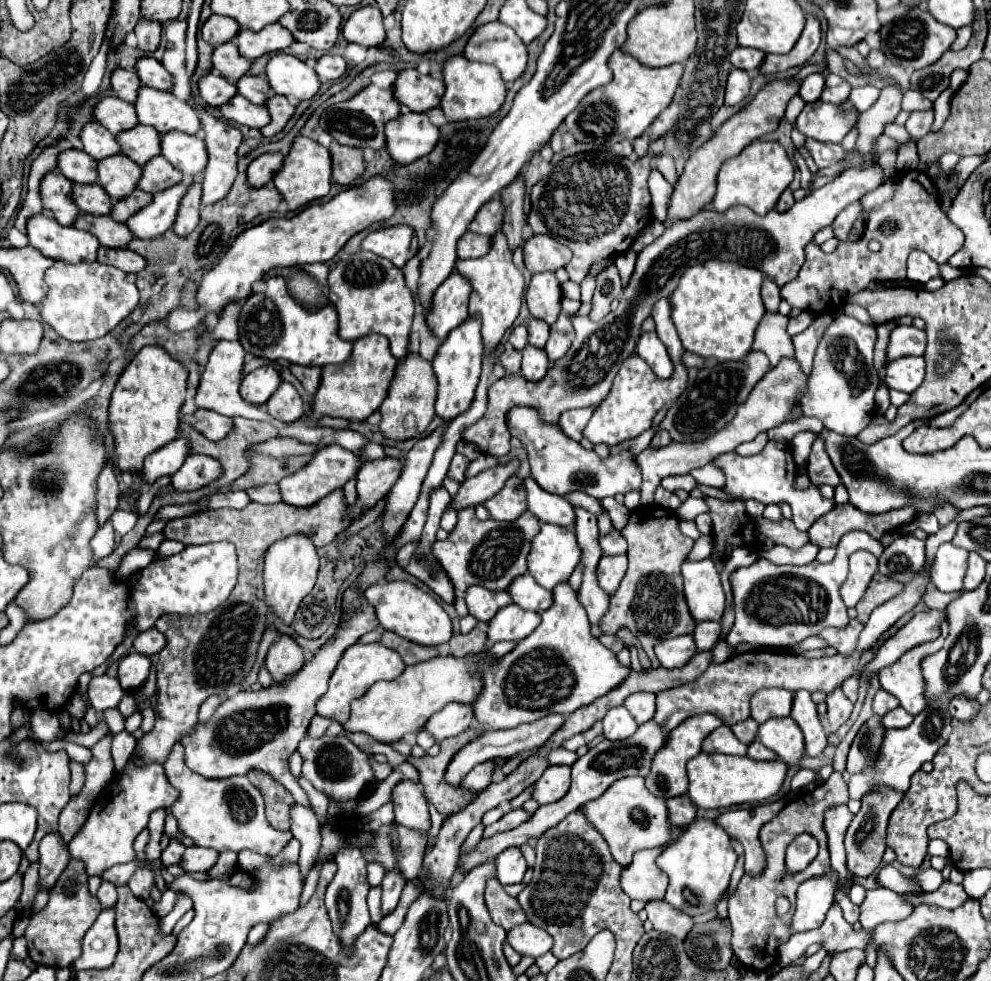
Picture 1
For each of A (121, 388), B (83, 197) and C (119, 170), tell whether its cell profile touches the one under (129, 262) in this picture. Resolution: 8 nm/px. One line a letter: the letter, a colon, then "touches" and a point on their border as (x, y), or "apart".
A: apart
B: apart
C: apart

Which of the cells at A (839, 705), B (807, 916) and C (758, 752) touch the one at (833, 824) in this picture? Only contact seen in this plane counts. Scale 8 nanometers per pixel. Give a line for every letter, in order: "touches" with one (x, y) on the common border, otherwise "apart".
A: apart
B: touches (837, 877)
C: apart

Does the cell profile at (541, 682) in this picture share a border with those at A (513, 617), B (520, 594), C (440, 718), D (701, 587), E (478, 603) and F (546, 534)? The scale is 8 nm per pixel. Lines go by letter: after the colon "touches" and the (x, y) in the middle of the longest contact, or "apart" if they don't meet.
A: touches (533, 630)
B: touches (551, 604)
C: touches (473, 712)
D: apart
E: apart
F: touches (559, 585)

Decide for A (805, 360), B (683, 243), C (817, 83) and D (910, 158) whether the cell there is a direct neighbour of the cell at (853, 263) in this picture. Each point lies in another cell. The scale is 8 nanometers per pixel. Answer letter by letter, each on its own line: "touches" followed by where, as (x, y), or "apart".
A: touches (823, 313)
B: touches (800, 267)
C: apart
D: touches (908, 169)

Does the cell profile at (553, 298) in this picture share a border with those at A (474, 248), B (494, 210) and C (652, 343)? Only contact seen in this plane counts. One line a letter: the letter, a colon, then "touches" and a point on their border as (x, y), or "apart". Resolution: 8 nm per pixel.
A: apart
B: apart
C: apart

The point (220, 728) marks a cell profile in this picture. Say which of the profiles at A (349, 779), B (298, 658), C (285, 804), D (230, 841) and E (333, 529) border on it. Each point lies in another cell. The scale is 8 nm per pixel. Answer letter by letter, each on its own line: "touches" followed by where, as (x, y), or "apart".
A: touches (299, 742)
B: touches (301, 668)
C: touches (274, 780)
D: touches (202, 774)
E: touches (188, 732)

